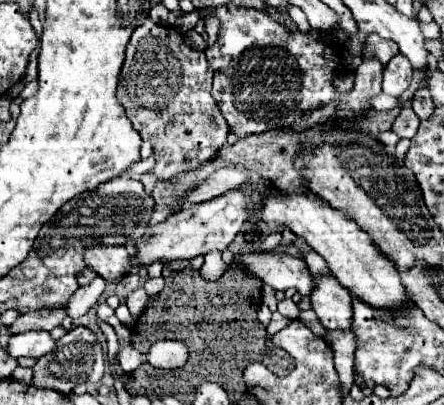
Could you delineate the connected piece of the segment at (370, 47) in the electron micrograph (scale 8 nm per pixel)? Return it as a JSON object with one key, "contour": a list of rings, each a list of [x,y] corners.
{"contour":[[[370,34],[366,38],[366,48],[362,50],[362,56],[364,58],[376,58],[386,66],[398,52],[400,50],[396,48],[396,44],[392,40],[384,40],[384,38],[376,36],[376,34]]]}

